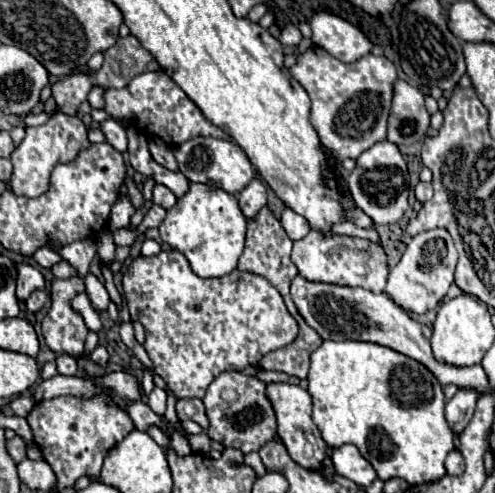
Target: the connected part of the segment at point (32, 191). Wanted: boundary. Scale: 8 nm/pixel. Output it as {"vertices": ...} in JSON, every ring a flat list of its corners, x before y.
{"vertices":[[55,112,43,126,33,126,33,128,25,128,25,130,27,130,25,140,11,154,13,176,11,176,9,188,11,188,13,194,37,198,39,194,45,194,49,190,51,170,57,164,73,162,77,158,79,150,91,146,91,142,87,138,85,124,77,116,67,116,63,112]]}

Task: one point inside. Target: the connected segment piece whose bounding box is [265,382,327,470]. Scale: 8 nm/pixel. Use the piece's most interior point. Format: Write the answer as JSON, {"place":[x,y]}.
{"place":[292,404]}

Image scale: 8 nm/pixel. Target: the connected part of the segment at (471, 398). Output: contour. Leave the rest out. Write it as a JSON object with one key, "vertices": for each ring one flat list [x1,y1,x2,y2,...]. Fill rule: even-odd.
{"vertices":[[457,390,457,394,447,402,445,416,453,432,461,434,465,430,465,426,473,418,477,398,479,394,475,394,475,390]]}

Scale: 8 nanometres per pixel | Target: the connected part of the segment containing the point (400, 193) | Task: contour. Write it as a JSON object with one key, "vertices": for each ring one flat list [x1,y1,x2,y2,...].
{"vertices":[[377,142,373,148,365,150,357,158,357,166,347,176,349,192,355,204,375,222,375,224,393,224,399,222,407,210,409,194,409,172,407,164,393,142]]}

